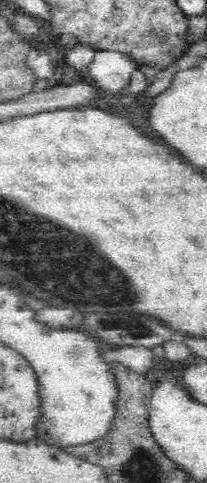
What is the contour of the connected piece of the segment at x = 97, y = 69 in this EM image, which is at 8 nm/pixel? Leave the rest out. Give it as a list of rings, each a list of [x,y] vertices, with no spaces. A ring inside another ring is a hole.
[[[97,51],[89,65],[89,76],[93,85],[102,88],[106,94],[116,95],[130,82],[138,64],[126,52]]]

